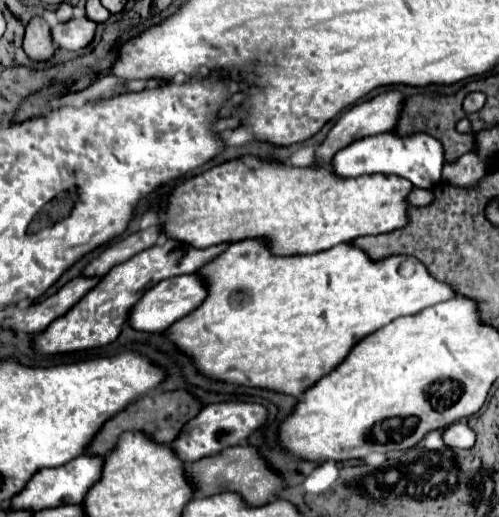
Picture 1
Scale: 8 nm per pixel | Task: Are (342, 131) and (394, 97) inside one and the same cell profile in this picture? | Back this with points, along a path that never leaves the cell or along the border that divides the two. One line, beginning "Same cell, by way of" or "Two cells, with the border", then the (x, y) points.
Same cell, by way of (356, 119), (368, 124)

